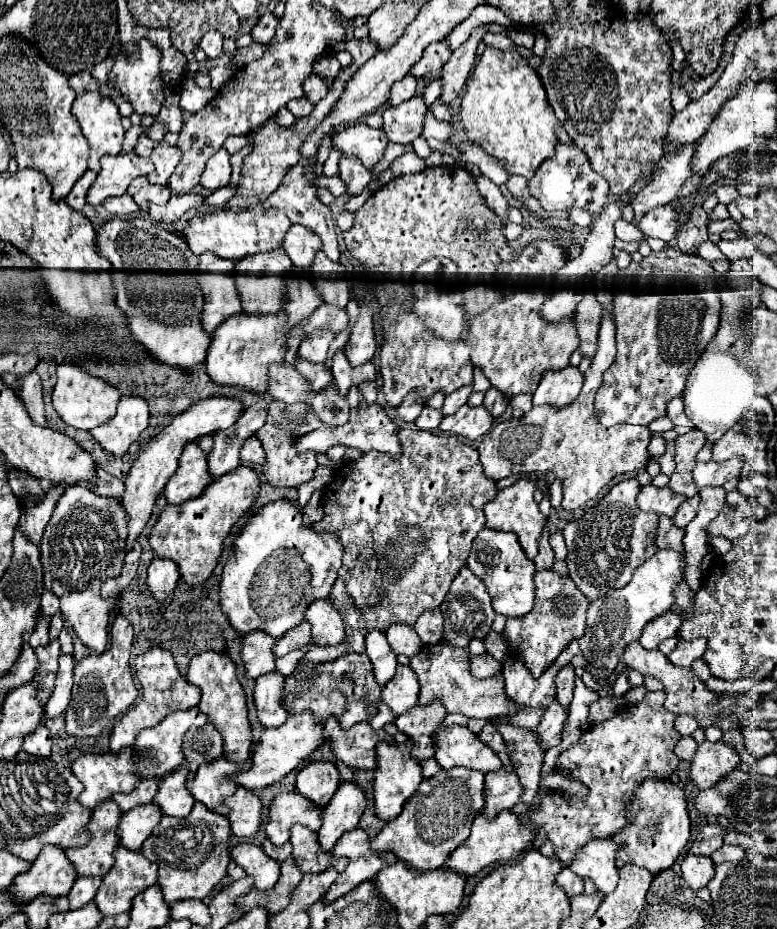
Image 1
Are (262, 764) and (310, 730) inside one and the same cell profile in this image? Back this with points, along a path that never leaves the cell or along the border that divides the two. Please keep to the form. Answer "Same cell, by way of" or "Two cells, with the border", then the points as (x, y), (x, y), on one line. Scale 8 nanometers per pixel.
Same cell, by way of (289, 740)

